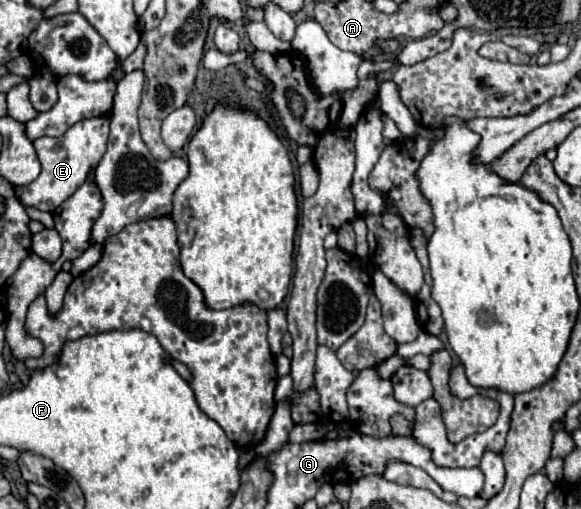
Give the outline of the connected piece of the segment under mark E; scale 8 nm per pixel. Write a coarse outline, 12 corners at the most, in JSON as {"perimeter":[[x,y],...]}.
{"perimeter":[[108,116],[34,140],[42,172],[16,188],[54,212],[100,162]]}

